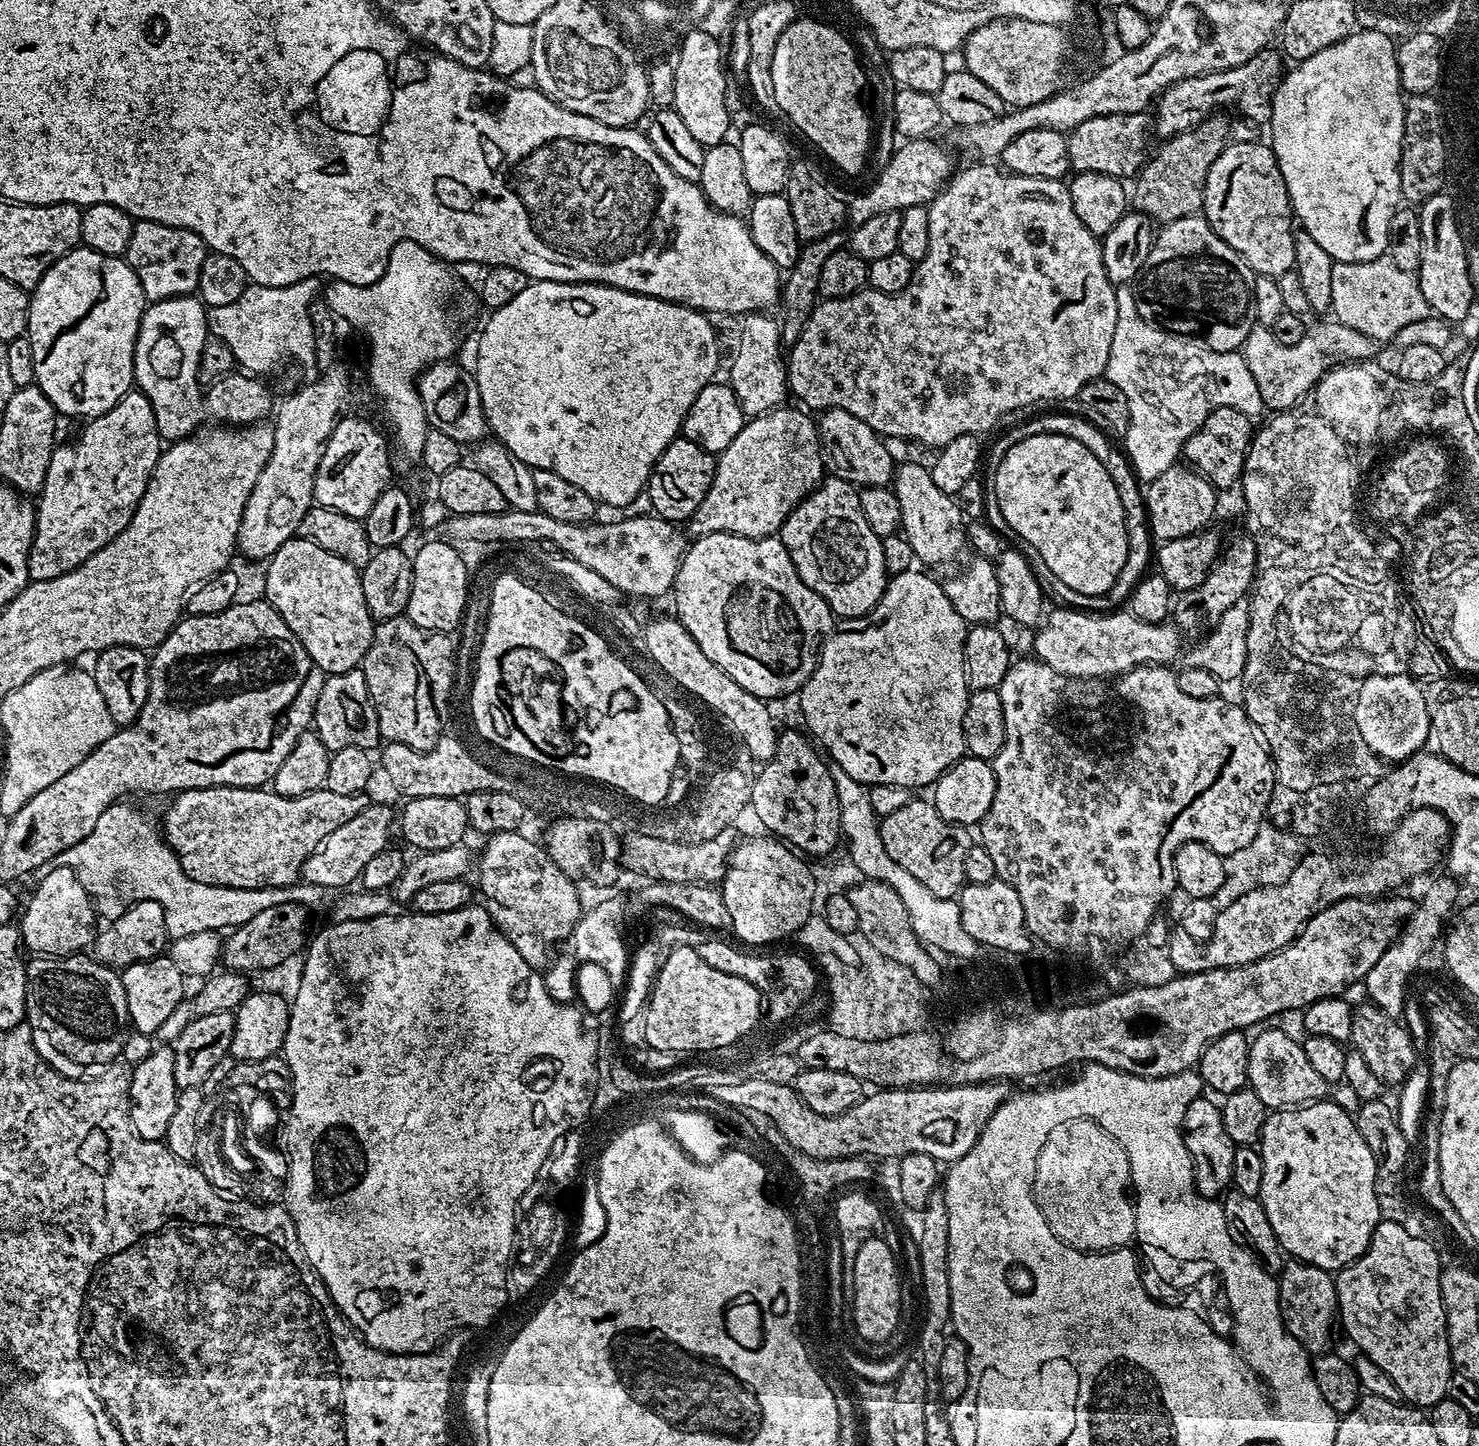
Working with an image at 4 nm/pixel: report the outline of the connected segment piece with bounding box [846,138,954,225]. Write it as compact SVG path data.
M932 138L903 141L899 145L901 148L885 162L880 177L861 196L854 197L852 204L850 200L846 208L847 219L852 220L853 225L858 225L867 222L874 214L903 213L910 206L927 205L931 202L954 172L947 150L934 141Z

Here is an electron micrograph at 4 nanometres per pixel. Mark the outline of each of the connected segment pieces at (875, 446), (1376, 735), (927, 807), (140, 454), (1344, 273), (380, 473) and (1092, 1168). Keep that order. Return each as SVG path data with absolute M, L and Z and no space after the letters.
M825 408L819 413L820 451L824 453L824 467L829 473L860 488L887 488L893 483L897 461L892 461L892 452L887 448L879 432L866 426L862 418L854 418L854 414L846 414L846 410Z
M1381 672L1363 679L1355 703L1355 721L1366 744L1381 759L1399 762L1421 751L1429 736L1429 710L1423 687L1413 677Z
M912 798L880 821L882 842L890 858L894 858L902 870L910 870L910 874L914 874L930 894L938 894L938 898L959 897L960 889L966 883L964 863L974 843L973 833L971 836L968 832L971 831L965 825L946 822L927 799Z
M138 390L127 392L106 414L91 417L73 444L57 443L52 452L50 466L46 470L46 482L40 488L35 501L36 529L28 555L28 578L33 580L53 580L62 574L70 574L86 558L98 554L102 546L114 542L122 530L134 518L138 502L152 477L154 466L162 451L162 437L154 422L154 410Z
M1388 255L1370 262L1333 263L1330 274L1331 315L1353 330L1361 331L1375 342L1395 341L1396 335L1410 323L1431 317L1433 310L1422 295L1417 273L1394 266Z
M345 415L343 418L336 421L334 430L330 434L328 439L328 445L324 447L324 453L322 454L322 462L318 462L318 474L314 478L314 500L319 507L329 508L330 510L338 510L342 514L346 514L350 518L355 520L363 520L366 514L370 514L370 506L374 506L374 502L378 502L378 494L382 494L390 485L393 483L392 480L392 462L388 458L388 448L390 452L389 441L380 434L379 430L368 421L363 420L360 416L348 416Z
M1076 1120L1076 1122L1066 1122L1062 1126L1058 1126L1050 1140L1046 1142L1044 1150L1042 1150L1042 1158L1040 1158L1040 1166L1036 1168L1036 1208L1044 1208L1044 1224L1052 1224L1052 1240L1060 1240L1060 1248L1082 1248L1080 1241L1080 1231L1084 1225L1084 1216L1092 1216L1096 1220L1099 1216L1108 1216L1108 1208L1084 1208L1084 1200L1116 1200L1116 1192L1132 1192L1132 1184L1134 1184L1134 1160L1130 1152L1124 1152L1124 1142L1120 1138L1114 1138L1114 1134L1102 1130L1102 1126L1092 1126L1090 1122L1084 1120Z

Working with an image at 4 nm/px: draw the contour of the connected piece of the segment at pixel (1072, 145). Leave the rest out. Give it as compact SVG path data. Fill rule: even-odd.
M1138 112L1086 118L1086 122L1066 136L1071 171L1093 172L1117 178L1135 177L1146 163L1144 151L1148 148L1148 132L1150 136L1150 120L1146 117L1144 112Z

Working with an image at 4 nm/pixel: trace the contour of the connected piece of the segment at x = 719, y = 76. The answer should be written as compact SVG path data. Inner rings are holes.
M701 30L688 32L674 59L674 102L678 118L689 128L690 134L704 148L723 144L729 139L730 107L728 108L728 80L724 77L724 60L720 57L721 41Z

